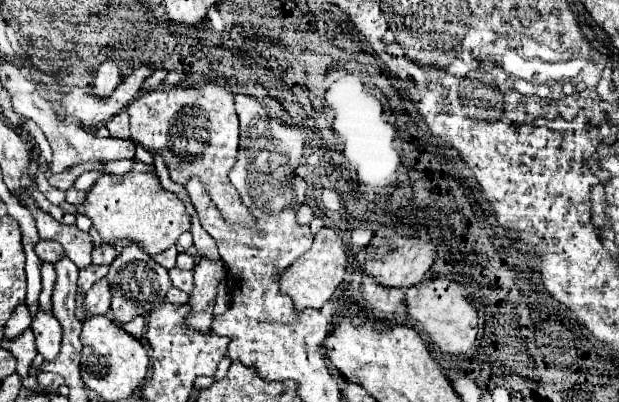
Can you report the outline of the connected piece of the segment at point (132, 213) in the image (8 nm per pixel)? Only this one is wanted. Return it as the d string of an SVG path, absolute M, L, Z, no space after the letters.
M135 162L133 170L123 176L101 174L101 178L97 178L87 192L83 204L77 204L75 208L77 214L91 218L103 242L125 240L137 244L149 256L157 256L159 252L167 250L183 232L189 230L189 214L185 212L183 202L177 198L177 194L163 190L157 174L141 162Z

